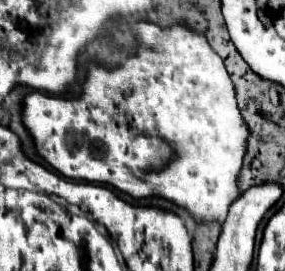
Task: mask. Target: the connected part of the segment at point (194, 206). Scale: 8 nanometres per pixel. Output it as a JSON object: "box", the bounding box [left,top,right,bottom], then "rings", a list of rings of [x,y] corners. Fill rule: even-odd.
{"box":[22,21,248,222],"rings":[[[146,21],[136,23],[137,54],[114,69],[104,68],[97,62],[89,63],[86,81],[78,96],[60,98],[42,92],[26,94],[22,100],[22,124],[34,140],[36,154],[66,178],[110,184],[136,200],[154,196],[164,198],[188,210],[198,222],[224,222],[228,206],[240,196],[238,176],[248,146],[248,124],[238,110],[236,88],[222,58],[210,48],[208,40],[202,40],[206,38],[202,32],[192,30],[184,22],[160,28]],[[146,132],[148,136],[166,140],[176,150],[174,162],[154,172],[140,172],[128,166],[130,140]]]}

